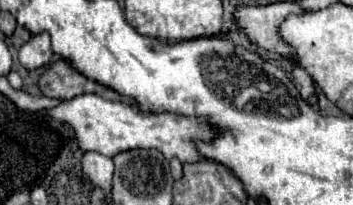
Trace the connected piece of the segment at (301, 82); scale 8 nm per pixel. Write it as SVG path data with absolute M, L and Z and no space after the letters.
M294 67L292 69L292 81L294 81L296 89L300 91L300 95L304 97L304 101L308 101L310 105L316 105L316 93L314 93L314 85L312 85L310 75L304 69Z

